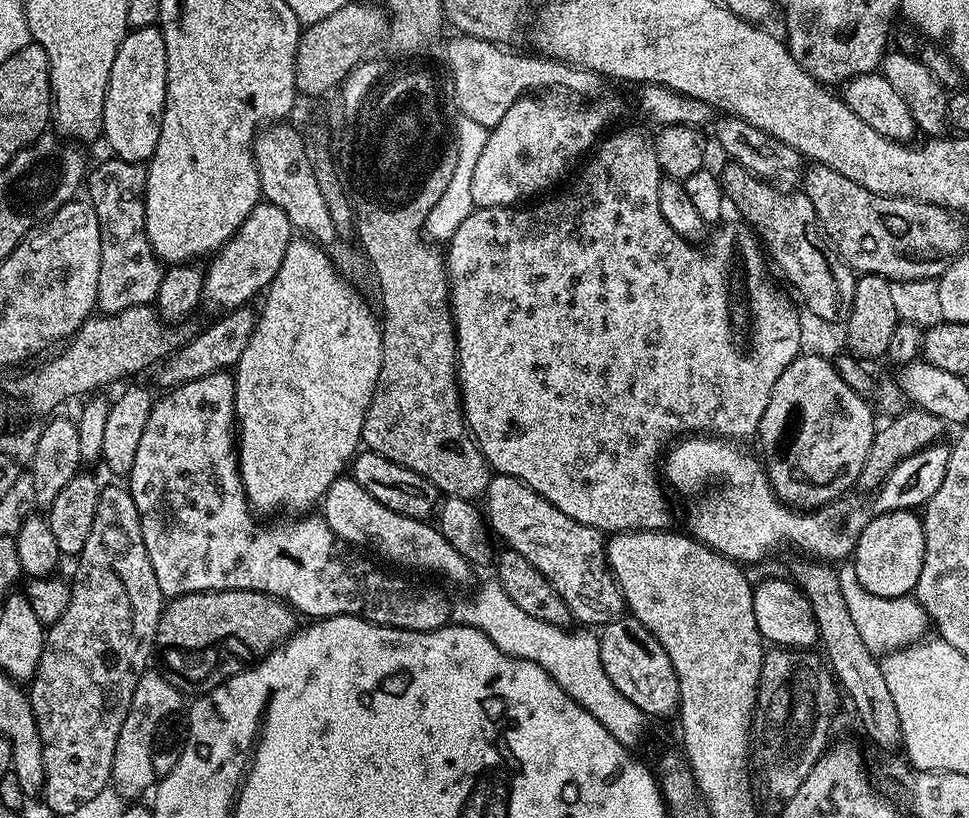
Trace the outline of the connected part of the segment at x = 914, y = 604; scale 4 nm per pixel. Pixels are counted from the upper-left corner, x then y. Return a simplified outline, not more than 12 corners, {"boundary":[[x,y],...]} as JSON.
{"boundary":[[839,565],[838,586],[862,642],[897,652],[929,631],[911,595],[882,598]]}

